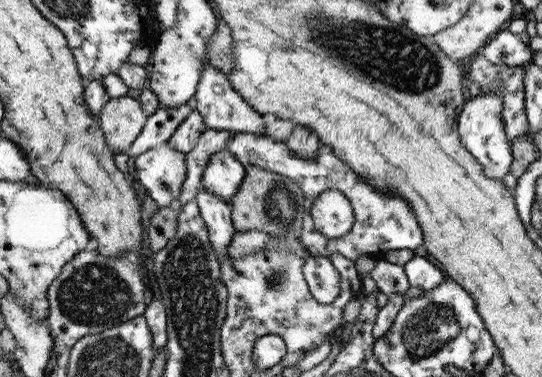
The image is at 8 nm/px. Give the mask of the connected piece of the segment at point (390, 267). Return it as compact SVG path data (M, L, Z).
M378 256L370 277L375 281L378 290L387 296L405 293L410 286L404 267L389 263L382 256Z

